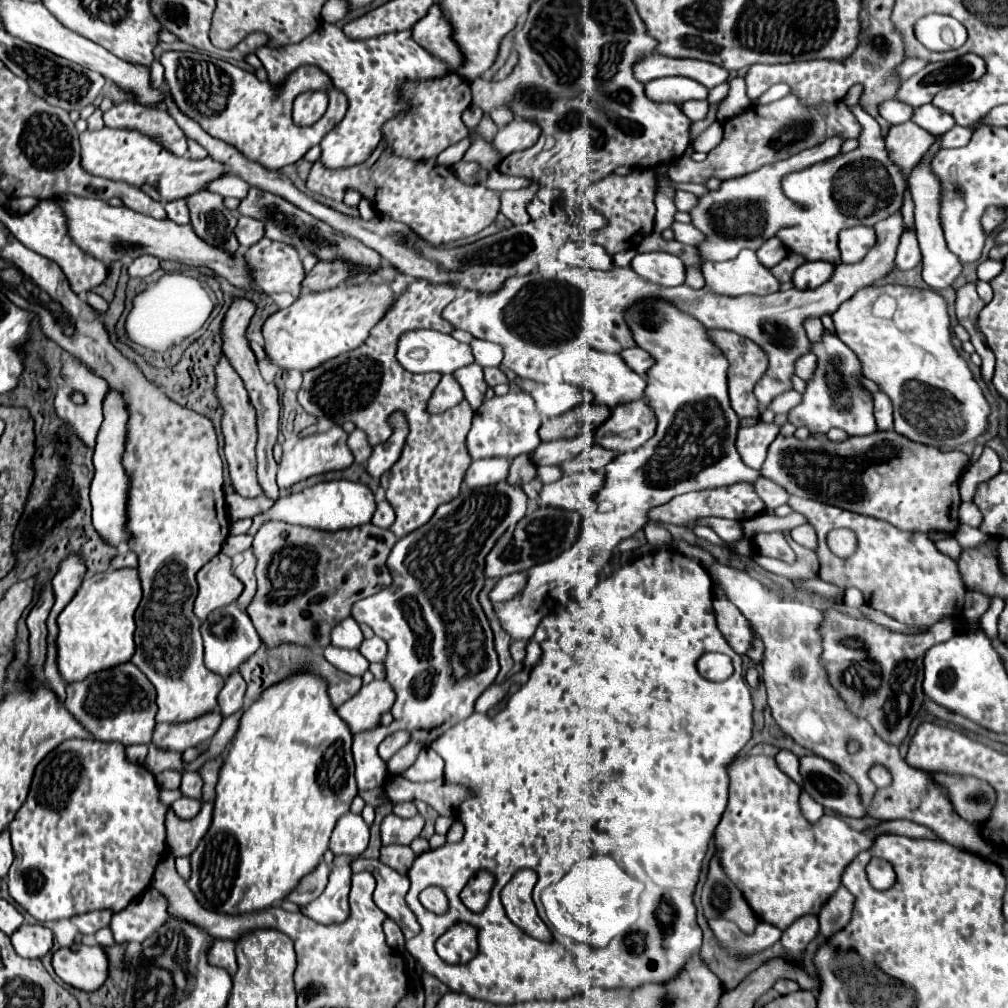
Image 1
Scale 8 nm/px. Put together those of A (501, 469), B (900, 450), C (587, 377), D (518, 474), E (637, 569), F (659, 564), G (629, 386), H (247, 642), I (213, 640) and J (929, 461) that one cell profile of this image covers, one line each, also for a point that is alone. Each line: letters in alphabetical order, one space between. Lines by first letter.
A
B J
C G
D
E F
H I

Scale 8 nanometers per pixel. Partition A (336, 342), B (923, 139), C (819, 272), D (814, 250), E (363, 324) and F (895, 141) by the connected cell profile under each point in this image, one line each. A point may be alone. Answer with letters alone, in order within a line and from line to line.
A E
B F
C
D

